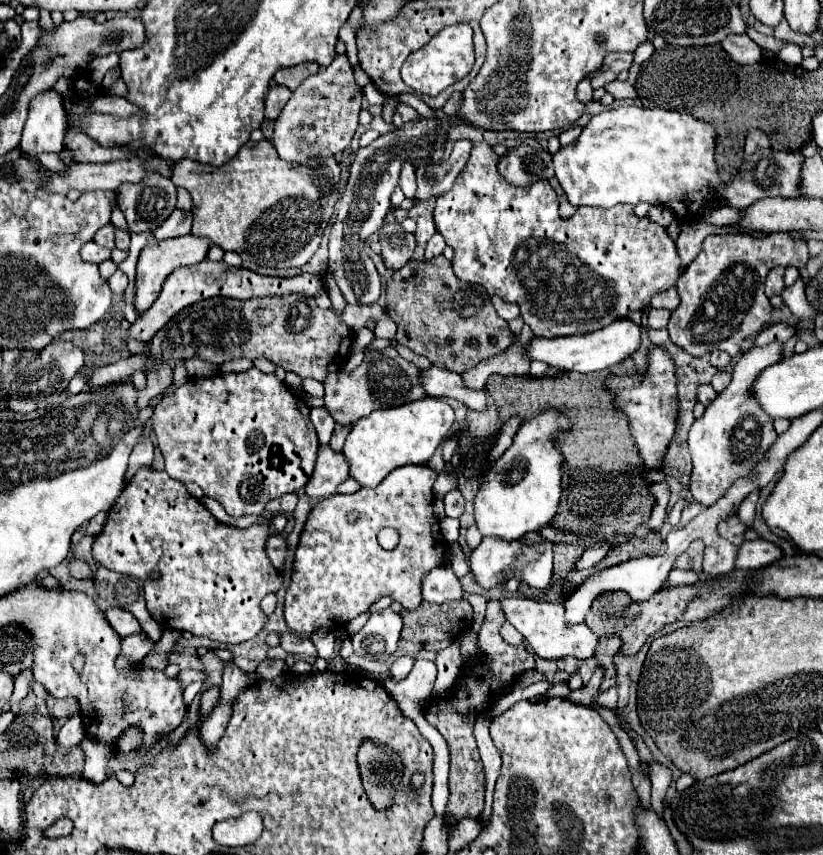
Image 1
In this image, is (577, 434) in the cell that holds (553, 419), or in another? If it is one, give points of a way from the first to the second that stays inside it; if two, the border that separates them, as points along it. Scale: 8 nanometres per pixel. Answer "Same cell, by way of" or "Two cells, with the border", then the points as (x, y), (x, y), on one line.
Two cells, with the border (526, 422), (531, 421), (546, 409), (556, 408), (563, 412), (570, 420), (569, 429), (558, 431), (551, 438), (554, 447), (560, 450), (563, 458)

